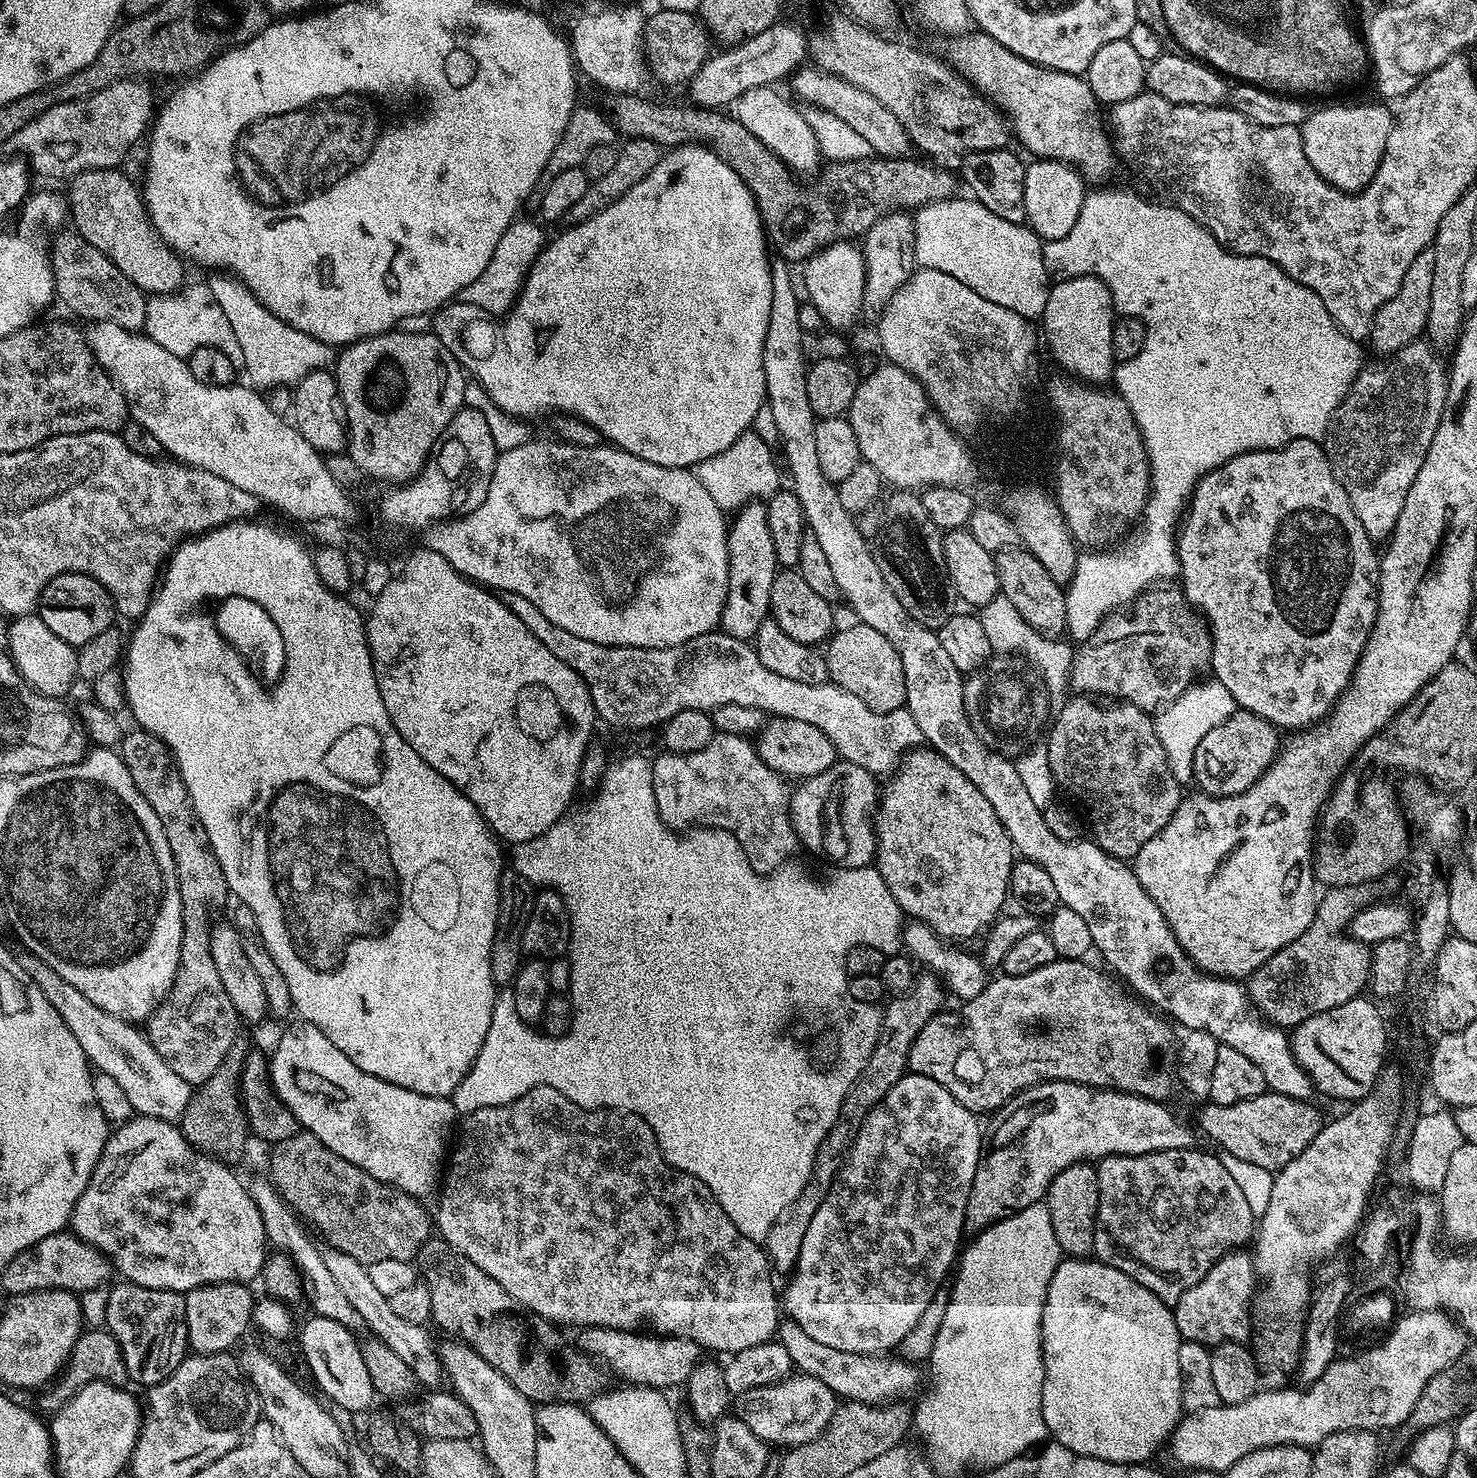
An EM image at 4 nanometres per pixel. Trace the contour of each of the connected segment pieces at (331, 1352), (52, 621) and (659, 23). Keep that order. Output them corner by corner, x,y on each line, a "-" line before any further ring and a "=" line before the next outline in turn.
309,1315
304,1325
299,1325
300,1352
316,1379
316,1384
337,1404
348,1412
364,1412
377,1399
374,1382
370,1382
370,1374
366,1371
366,1362
362,1362
361,1341
355,1340
353,1329
342,1326
342,1322
334,1322
334,1318
=
77,572
58,574
42,590
38,615
62,642
79,646
113,627
114,605
108,591
94,578
=
661,7
659,11
653,16
649,15
644,21
644,58
648,61
649,73
655,79
657,76
664,84
687,85
708,60
710,33
691,12
665,7

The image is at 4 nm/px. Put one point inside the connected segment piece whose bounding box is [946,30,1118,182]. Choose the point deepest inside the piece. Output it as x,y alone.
1055,115

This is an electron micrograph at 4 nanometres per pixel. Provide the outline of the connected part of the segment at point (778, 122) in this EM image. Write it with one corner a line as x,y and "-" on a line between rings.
772,86
746,90
746,94
736,99
734,118
742,122
742,126
746,126
746,130
750,130
750,134
754,134
754,138
769,148
789,170
801,177
811,177
822,168
818,138
814,138
814,130
810,130
803,111
799,107
796,109
797,105
787,95
784,97
776,91
780,90

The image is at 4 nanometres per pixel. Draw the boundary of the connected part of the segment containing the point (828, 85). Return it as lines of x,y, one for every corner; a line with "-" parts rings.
801,66
792,73
791,84
793,92
791,95
797,101
805,100
803,102
805,105
821,108
834,114
836,118
842,118
846,126
850,126
861,138
866,138
866,142
870,142
873,153
879,157
908,158
913,155
914,145
912,139
906,134
902,122
898,122
898,118
894,118
894,114
890,114
890,110
886,110
886,106
882,106
878,98
866,94
866,90
854,86
854,82
846,82
815,66

